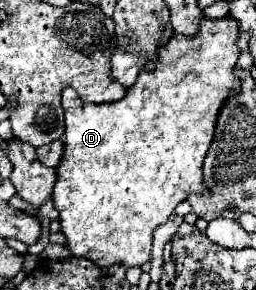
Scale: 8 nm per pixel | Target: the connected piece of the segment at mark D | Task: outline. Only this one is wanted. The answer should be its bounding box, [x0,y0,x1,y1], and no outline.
[52,16,240,270]

